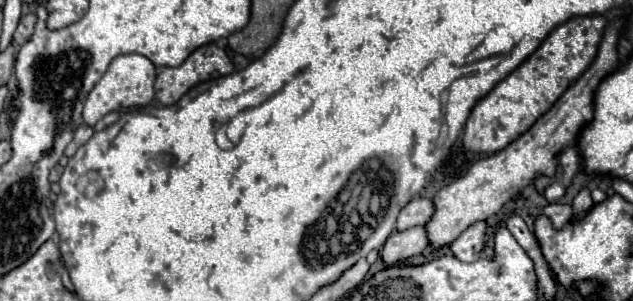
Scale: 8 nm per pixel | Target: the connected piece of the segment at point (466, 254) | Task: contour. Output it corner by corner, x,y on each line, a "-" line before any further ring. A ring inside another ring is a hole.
476,221
474,225
470,225
452,245
452,253
466,263
472,263
476,259
482,257
482,249
484,249
484,237
486,237
486,221

